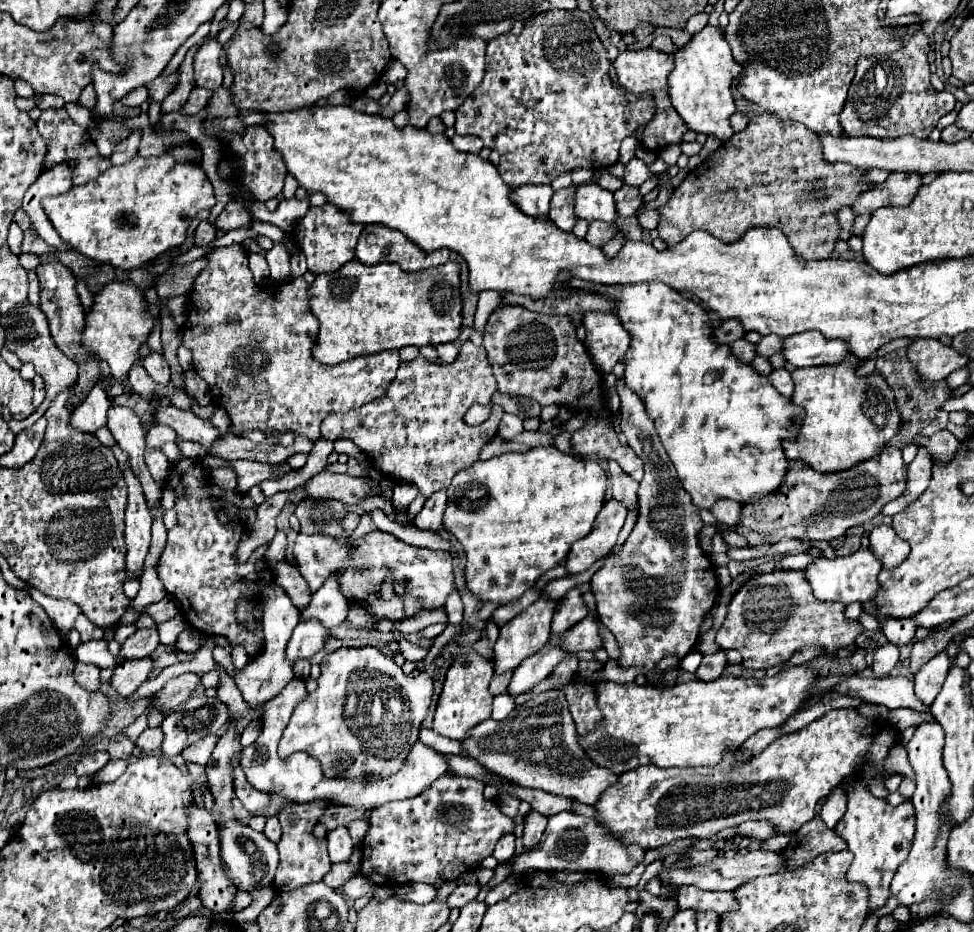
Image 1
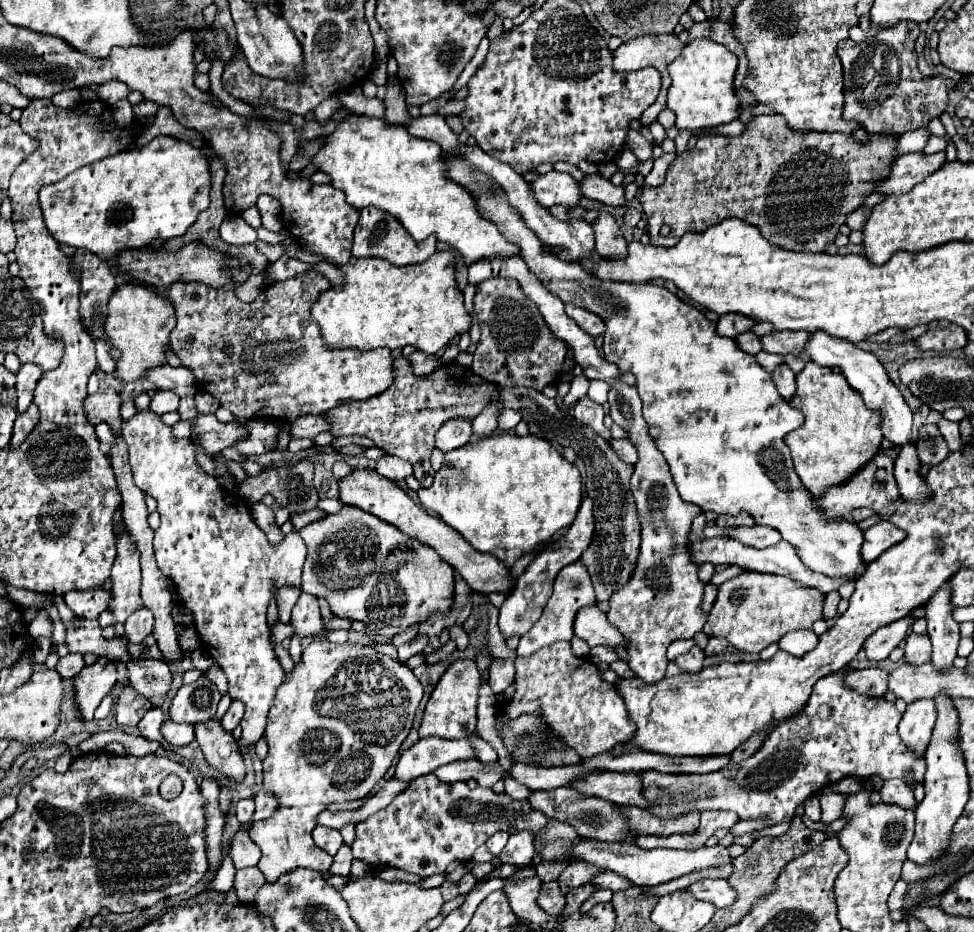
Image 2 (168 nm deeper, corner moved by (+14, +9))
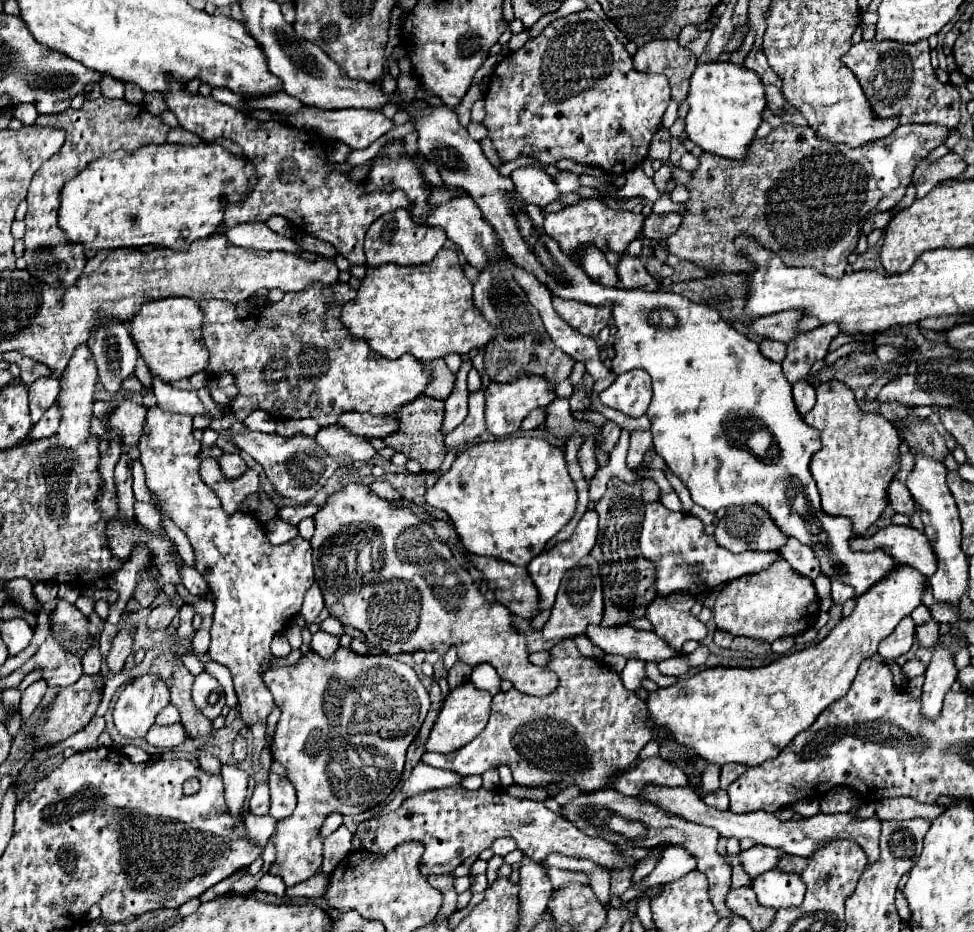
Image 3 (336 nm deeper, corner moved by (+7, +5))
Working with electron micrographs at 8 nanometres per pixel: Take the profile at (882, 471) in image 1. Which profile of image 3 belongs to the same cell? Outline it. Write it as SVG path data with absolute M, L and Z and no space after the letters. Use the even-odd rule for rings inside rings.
M892 479L892 485L888 487L888 505L890 505L896 513L904 513L904 515L912 515L914 509L916 509L910 491L908 491L906 485L900 483L898 479Z

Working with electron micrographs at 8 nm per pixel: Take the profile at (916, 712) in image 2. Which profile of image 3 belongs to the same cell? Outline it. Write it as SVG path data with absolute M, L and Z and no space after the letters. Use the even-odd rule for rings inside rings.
M946 649L934 651L934 657L924 673L926 681L924 681L922 697L920 697L924 717L936 719L940 715L944 695L952 689L956 675L958 675L958 671L954 667L954 657L950 655L950 651L946 651Z

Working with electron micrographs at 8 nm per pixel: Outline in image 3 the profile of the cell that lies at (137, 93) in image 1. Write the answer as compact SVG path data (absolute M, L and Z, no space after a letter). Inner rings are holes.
M104 75L100 81L100 87L102 87L102 95L108 99L122 99L124 97L124 83L116 81L114 77Z

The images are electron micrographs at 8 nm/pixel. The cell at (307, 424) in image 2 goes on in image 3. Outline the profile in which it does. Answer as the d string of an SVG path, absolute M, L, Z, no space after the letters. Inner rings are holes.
M342 413L338 417L338 425L342 425L352 435L364 437L384 437L396 431L398 427L394 415L370 415L370 413Z

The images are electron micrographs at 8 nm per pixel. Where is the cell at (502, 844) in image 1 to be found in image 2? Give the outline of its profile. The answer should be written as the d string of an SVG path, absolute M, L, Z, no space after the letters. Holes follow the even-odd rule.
M495 833L493 837L489 837L489 841L487 841L485 845L487 845L487 849L489 849L493 855L499 855L499 853L503 851L507 839L509 839L509 833Z

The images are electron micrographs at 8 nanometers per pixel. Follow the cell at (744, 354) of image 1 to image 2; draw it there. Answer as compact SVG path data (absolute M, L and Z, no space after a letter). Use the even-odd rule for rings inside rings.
M749 331L749 333L745 333L745 335L741 335L739 339L737 339L737 345L743 349L743 351L747 351L747 353L751 353L751 355L757 355L759 351L763 351L763 345L761 345L761 339L753 333L753 331Z

